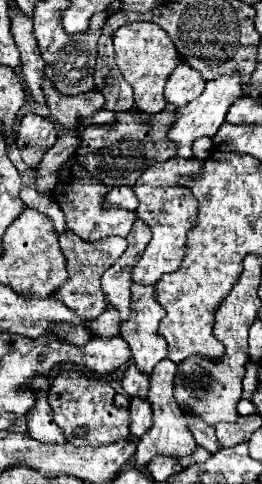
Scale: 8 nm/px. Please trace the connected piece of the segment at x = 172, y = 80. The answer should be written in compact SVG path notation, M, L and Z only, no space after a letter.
M182 62L170 74L164 96L174 106L186 106L188 102L192 102L196 96L204 92L204 86L206 80L202 78L202 74L192 66L186 66L186 62Z

